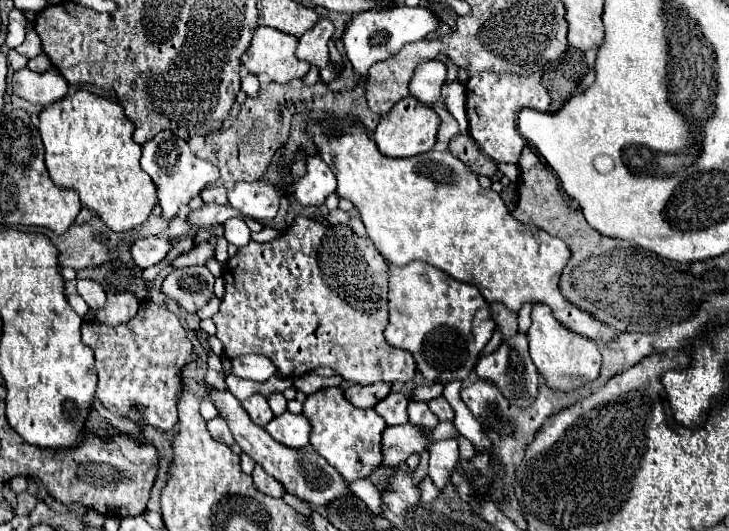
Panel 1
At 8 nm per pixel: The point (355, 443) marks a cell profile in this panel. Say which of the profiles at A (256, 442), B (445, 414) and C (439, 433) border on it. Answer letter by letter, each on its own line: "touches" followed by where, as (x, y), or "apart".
A: touches (329, 464)
B: apart
C: touches (381, 448)

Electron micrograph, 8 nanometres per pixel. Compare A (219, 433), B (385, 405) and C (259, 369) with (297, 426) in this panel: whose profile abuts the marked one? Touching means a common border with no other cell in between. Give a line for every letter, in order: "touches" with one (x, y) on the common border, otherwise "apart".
A: apart
B: apart
C: apart

